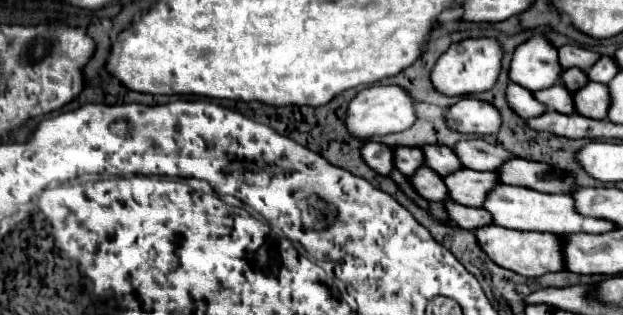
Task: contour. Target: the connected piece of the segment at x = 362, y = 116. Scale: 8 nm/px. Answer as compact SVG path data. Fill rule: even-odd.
M370 86L360 90L348 104L344 124L350 136L368 140L392 132L402 132L414 124L414 100L398 86Z

